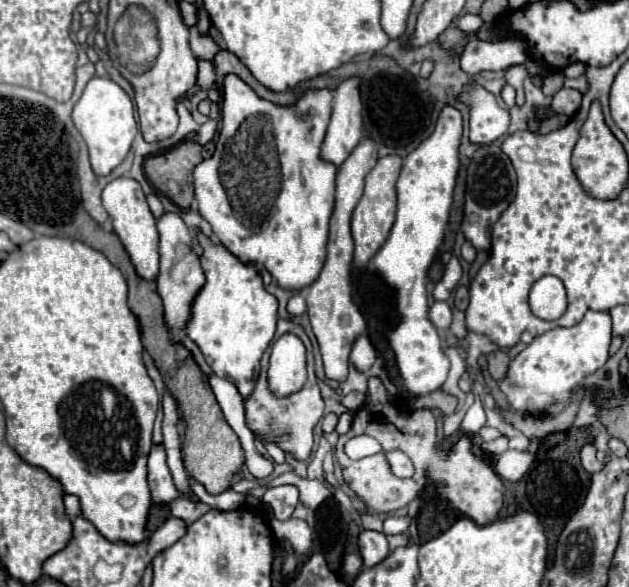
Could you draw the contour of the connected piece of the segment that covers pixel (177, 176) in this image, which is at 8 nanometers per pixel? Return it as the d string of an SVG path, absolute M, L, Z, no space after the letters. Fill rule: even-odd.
M183 141L167 153L145 161L145 177L175 205L189 209L193 203L193 169L203 161L197 141Z

